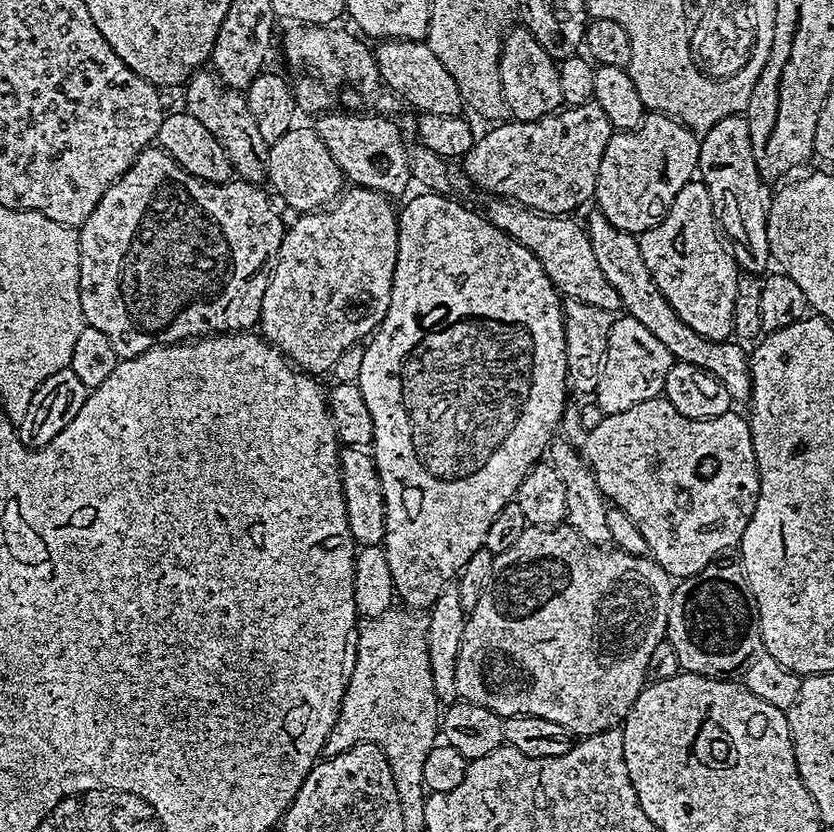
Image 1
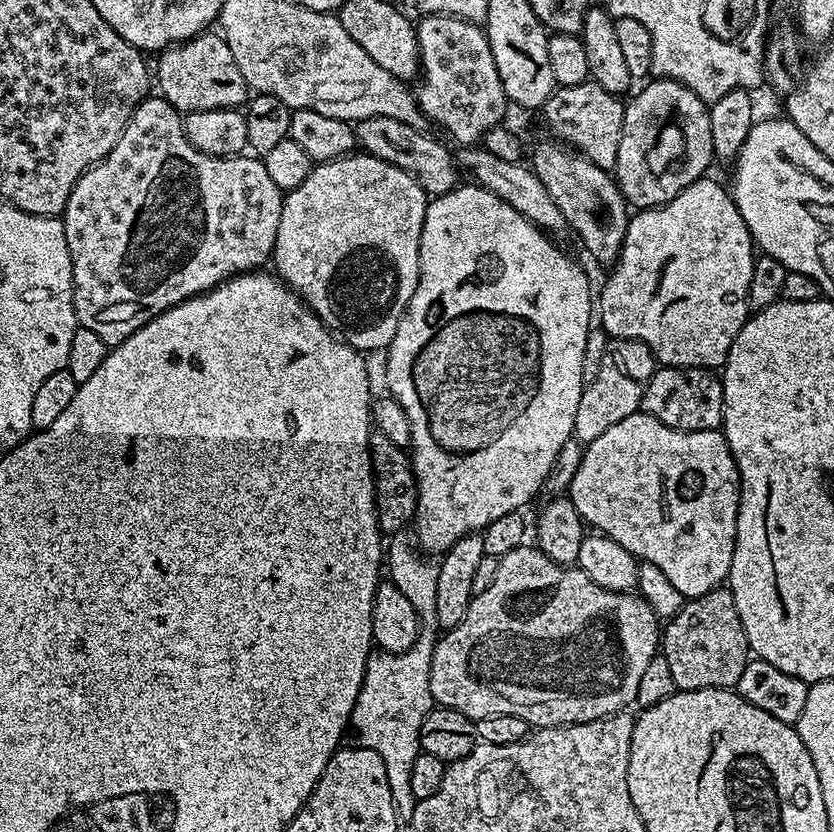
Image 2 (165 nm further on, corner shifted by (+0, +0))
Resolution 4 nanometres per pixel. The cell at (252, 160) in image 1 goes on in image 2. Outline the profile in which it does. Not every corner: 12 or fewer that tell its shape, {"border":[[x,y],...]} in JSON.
{"border":[[223,35],[159,53],[159,95],[183,114],[240,108],[250,89]]}

